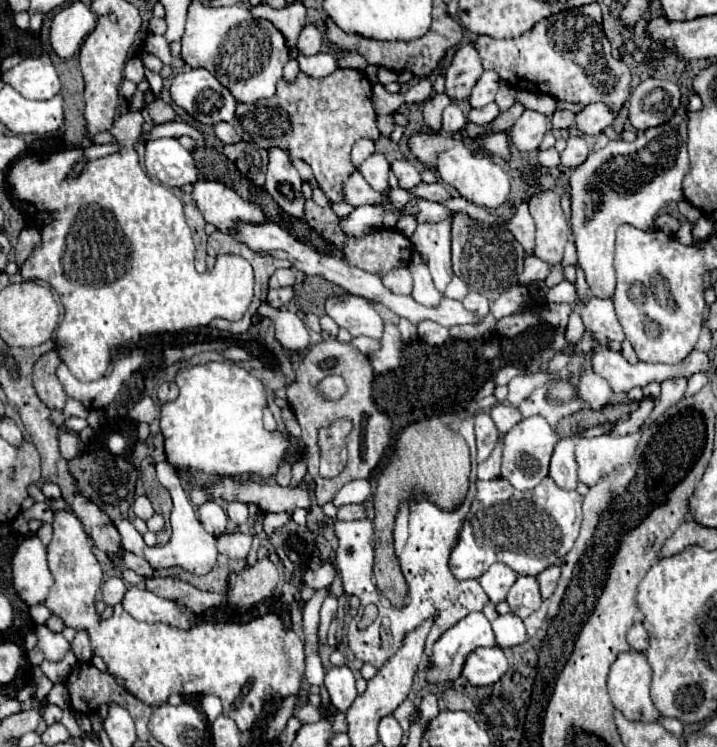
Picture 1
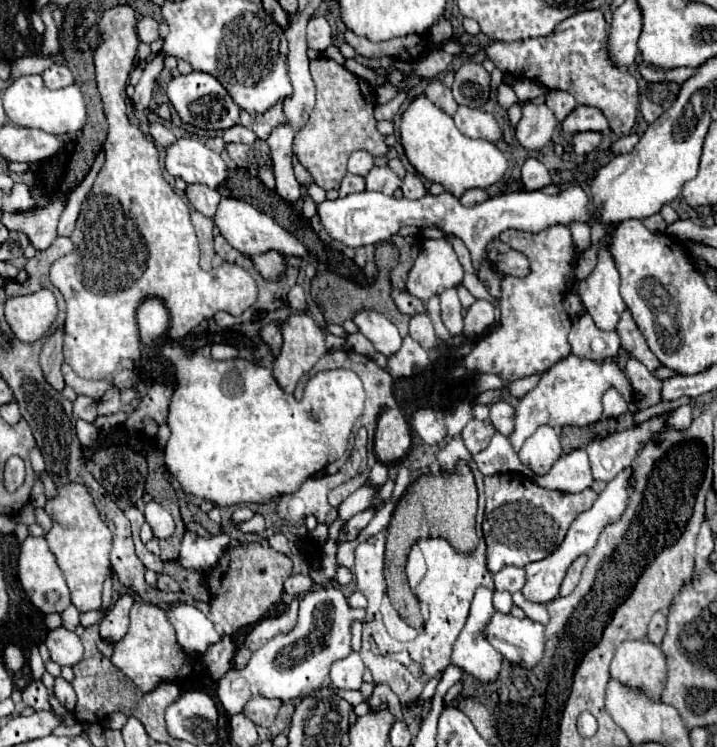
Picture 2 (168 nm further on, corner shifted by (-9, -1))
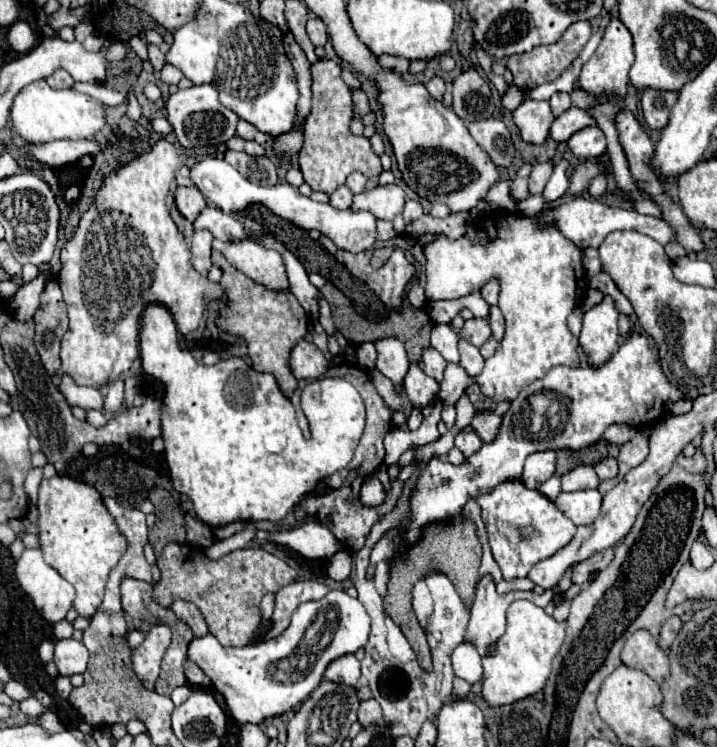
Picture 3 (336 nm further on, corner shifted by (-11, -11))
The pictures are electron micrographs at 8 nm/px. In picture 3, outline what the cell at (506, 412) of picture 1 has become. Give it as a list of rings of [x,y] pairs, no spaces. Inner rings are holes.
[[[477,413],[473,419],[473,427],[477,431],[477,435],[485,441],[491,443],[491,439],[495,439],[495,435],[499,433],[499,423],[501,423],[501,415],[495,413]]]

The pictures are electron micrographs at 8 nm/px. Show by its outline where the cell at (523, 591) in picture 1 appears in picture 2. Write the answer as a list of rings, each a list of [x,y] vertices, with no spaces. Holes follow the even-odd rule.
[[[633,467],[623,469],[623,471],[621,471],[615,479],[611,479],[611,481],[607,483],[607,487],[597,495],[597,499],[595,499],[595,503],[591,505],[591,509],[587,509],[587,511],[583,511],[583,513],[577,515],[577,519],[575,519],[573,525],[569,527],[563,543],[561,543],[551,555],[547,555],[547,557],[541,559],[541,561],[533,561],[533,563],[525,565],[527,583],[525,583],[525,587],[521,589],[523,595],[525,595],[525,599],[529,599],[529,601],[533,601],[533,603],[549,603],[551,599],[555,599],[555,597],[559,595],[559,585],[561,585],[561,581],[563,581],[569,565],[571,565],[579,555],[591,553],[593,547],[597,545],[597,539],[599,539],[601,531],[603,531],[607,525],[615,523],[615,521],[623,515],[623,511],[627,509],[629,497],[631,497],[633,479],[635,479],[635,477],[633,477]]]

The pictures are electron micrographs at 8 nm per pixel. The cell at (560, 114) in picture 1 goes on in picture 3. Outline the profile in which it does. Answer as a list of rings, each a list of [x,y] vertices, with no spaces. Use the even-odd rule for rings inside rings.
[[[555,93],[551,99],[549,99],[549,105],[551,105],[551,111],[555,117],[559,117],[563,111],[567,111],[571,107],[571,99],[569,99],[569,93]]]

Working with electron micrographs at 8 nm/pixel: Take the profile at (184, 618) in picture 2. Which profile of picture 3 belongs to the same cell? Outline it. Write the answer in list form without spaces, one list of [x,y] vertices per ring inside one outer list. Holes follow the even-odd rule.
[[[329,591],[323,599],[319,601],[307,601],[301,603],[291,619],[291,625],[275,639],[271,641],[259,641],[247,647],[223,647],[211,633],[195,637],[189,643],[189,659],[197,663],[205,675],[213,681],[215,689],[225,697],[227,709],[231,711],[231,717],[237,723],[255,723],[259,725],[261,721],[289,713],[291,709],[299,707],[315,687],[323,681],[327,663],[331,659],[337,659],[339,655],[351,655],[357,649],[365,647],[369,637],[369,615],[365,607],[359,603],[359,599],[349,597],[345,591]]]

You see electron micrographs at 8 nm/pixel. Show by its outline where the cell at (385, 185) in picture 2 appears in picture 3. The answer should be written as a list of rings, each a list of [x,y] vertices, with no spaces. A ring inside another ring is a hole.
[[[377,185],[375,189],[363,191],[355,195],[351,209],[367,209],[373,211],[377,219],[387,219],[391,221],[395,215],[403,211],[405,203],[405,193],[399,185]]]

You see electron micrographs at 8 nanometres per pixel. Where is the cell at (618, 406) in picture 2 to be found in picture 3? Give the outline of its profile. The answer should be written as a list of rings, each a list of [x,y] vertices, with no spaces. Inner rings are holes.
[[[615,423],[615,425],[607,427],[607,431],[603,433],[603,437],[605,437],[609,443],[615,443],[615,445],[627,443],[633,435],[635,435],[635,429],[629,427],[629,425],[625,425],[625,423]]]

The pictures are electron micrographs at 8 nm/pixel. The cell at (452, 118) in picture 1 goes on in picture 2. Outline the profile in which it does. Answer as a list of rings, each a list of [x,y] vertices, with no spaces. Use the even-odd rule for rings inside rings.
[[[459,107],[453,115],[457,129],[473,139],[487,139],[487,141],[499,141],[501,139],[501,127],[497,119],[481,109],[471,107]]]

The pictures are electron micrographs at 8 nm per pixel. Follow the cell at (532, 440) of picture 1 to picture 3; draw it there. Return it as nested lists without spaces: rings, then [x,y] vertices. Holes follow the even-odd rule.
[[[549,449],[537,451],[527,457],[521,481],[529,489],[537,489],[543,481],[553,477],[553,473],[555,473],[555,451],[549,451]]]

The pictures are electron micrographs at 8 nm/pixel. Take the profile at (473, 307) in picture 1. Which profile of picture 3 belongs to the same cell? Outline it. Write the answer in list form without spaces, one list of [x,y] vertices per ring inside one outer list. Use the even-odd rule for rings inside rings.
[[[469,319],[465,321],[463,329],[461,329],[461,335],[473,343],[475,347],[481,347],[489,337],[491,337],[491,325],[489,325],[489,319]]]

